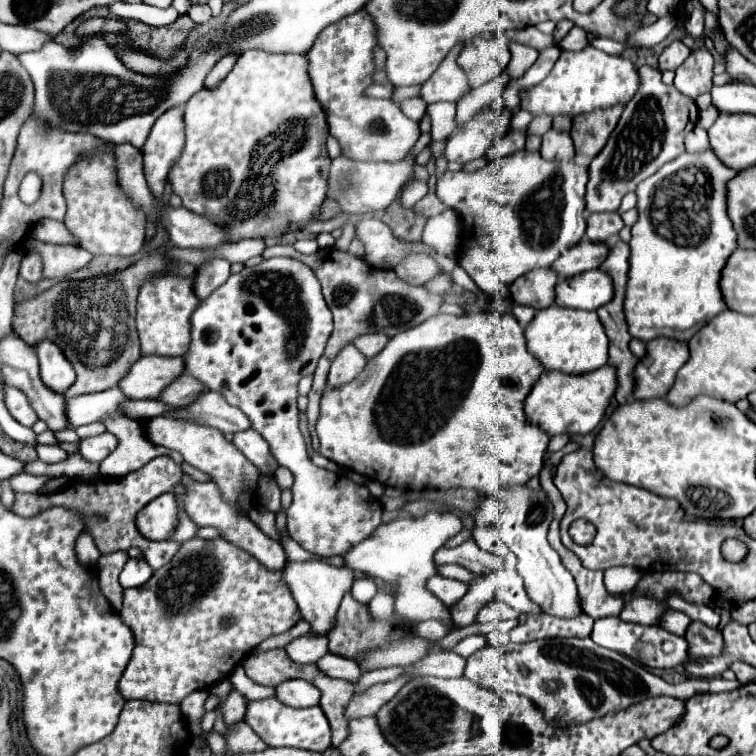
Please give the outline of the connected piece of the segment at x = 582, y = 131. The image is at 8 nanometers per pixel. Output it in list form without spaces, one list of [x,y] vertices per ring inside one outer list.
[[[622,104],[606,110],[592,110],[590,114],[578,114],[572,122],[572,140],[578,158],[592,160],[612,134],[618,118],[622,114]]]

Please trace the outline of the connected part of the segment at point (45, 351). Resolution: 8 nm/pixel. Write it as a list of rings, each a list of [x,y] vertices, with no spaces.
[[[40,342],[36,346],[40,360],[40,378],[44,386],[58,394],[66,394],[66,390],[76,382],[76,374],[70,362],[64,358],[62,350],[52,342]]]

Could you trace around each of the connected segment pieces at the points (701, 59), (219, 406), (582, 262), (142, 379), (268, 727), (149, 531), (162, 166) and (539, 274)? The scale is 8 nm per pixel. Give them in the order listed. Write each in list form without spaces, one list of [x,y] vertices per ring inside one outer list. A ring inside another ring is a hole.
[[[706,48],[694,50],[694,52],[682,62],[682,66],[676,70],[676,78],[674,78],[674,86],[690,98],[710,92],[714,86],[712,84],[714,56]],[[694,52],[700,52],[700,54],[694,54]],[[702,52],[706,52],[706,54],[702,54]]]
[[[206,392],[204,398],[198,398],[186,410],[172,412],[166,416],[194,420],[194,422],[218,428],[224,434],[226,432],[242,432],[252,426],[252,422],[248,420],[248,416],[242,414],[242,410],[238,410],[236,406],[230,406],[222,398],[222,394],[216,394],[216,392]]]
[[[582,240],[576,246],[568,248],[550,268],[560,276],[560,280],[564,280],[598,268],[600,262],[604,262],[606,254],[608,254],[608,244]]]
[[[142,356],[120,380],[122,392],[132,400],[154,400],[184,374],[184,358]]]
[[[272,696],[272,698],[248,702],[244,720],[268,746],[292,746],[292,748],[304,748],[316,752],[324,752],[326,748],[330,748],[330,726],[320,706],[290,708],[282,704],[276,696]]]
[[[170,492],[158,496],[136,514],[136,528],[148,540],[168,540],[174,526],[176,500]]]
[[[174,106],[166,110],[152,128],[148,142],[142,148],[144,154],[144,174],[150,190],[162,198],[168,170],[180,156],[184,148],[184,110],[182,106]]]
[[[536,268],[520,276],[512,284],[512,300],[530,308],[548,308],[554,302],[554,286],[558,276],[550,268]]]

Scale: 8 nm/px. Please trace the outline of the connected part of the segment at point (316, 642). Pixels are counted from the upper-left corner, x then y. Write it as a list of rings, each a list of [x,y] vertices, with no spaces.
[[[306,634],[306,636],[298,638],[298,640],[294,640],[292,644],[288,644],[286,652],[298,664],[318,662],[328,652],[328,638],[326,636],[314,638],[314,636]]]

